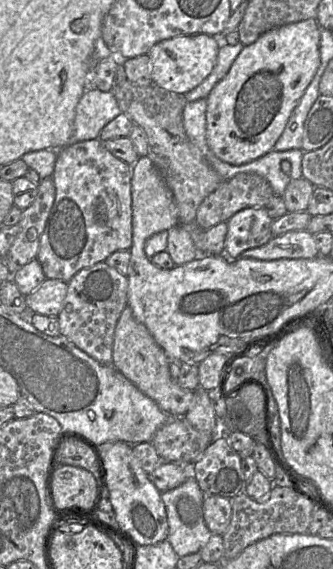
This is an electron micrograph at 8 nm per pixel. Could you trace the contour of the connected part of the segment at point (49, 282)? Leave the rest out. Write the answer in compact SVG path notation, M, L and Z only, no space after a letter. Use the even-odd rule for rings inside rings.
M46 278L37 289L25 296L25 301L32 313L58 317L67 289L68 282Z

